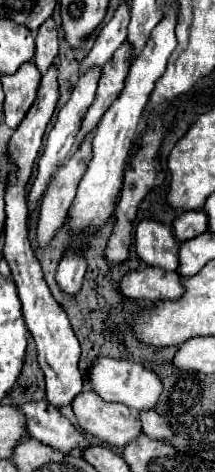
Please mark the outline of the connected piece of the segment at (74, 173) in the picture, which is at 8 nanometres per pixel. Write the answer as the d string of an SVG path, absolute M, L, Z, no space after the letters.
M91 135L85 137L81 147L73 153L73 157L67 161L67 165L61 165L57 173L53 175L37 215L37 245L39 249L49 247L53 235L63 227L67 211L75 199L77 185L81 181L81 175L85 173L85 167L91 159Z

